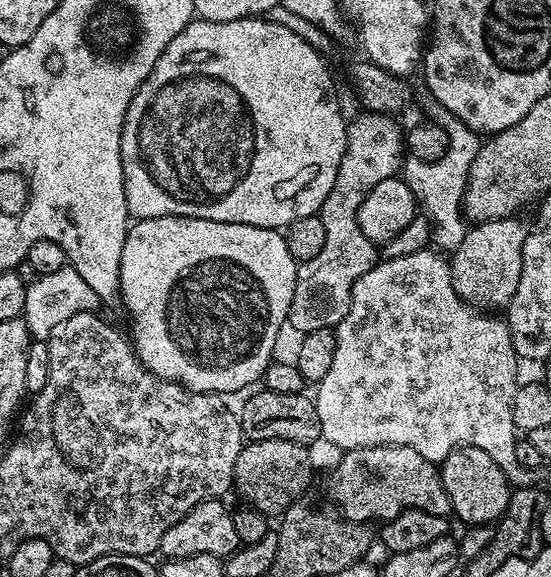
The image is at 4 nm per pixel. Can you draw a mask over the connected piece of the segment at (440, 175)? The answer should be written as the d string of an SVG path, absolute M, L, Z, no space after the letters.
M425 94L424 115L425 120L442 125L448 134L448 148L443 157L433 163L421 163L418 169L420 171L403 172L402 178L408 184L408 188L414 193L419 210L429 223L432 224L431 242L437 248L451 253L455 251L458 245L462 245L464 233L466 230L466 216L464 213L464 190L468 184L468 174L470 165L474 157L478 157L481 136L475 131L471 131L465 123L458 121L454 113L450 113L440 104L433 95Z

